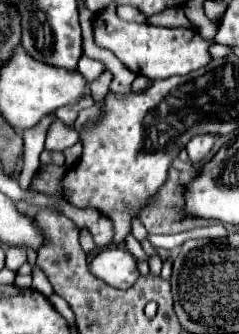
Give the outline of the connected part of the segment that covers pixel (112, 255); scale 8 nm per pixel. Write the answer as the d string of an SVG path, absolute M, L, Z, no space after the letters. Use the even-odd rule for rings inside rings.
M103 248L89 262L89 270L95 278L113 288L131 288L139 278L135 258L123 248Z

